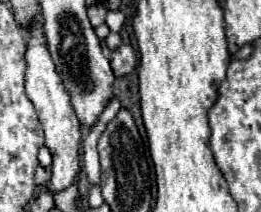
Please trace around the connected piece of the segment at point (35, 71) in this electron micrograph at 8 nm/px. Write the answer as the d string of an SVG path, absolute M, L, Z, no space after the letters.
M37 22L27 30L27 74L25 74L25 90L29 100L33 102L39 122L45 132L45 146L49 148L52 156L52 174L48 184L51 192L59 192L69 188L79 180L81 164L79 164L79 146L81 146L81 126L79 120L71 108L67 90L63 88L63 82L59 80L59 74L55 72L55 64L47 52L47 44L43 40L43 30L37 26Z

